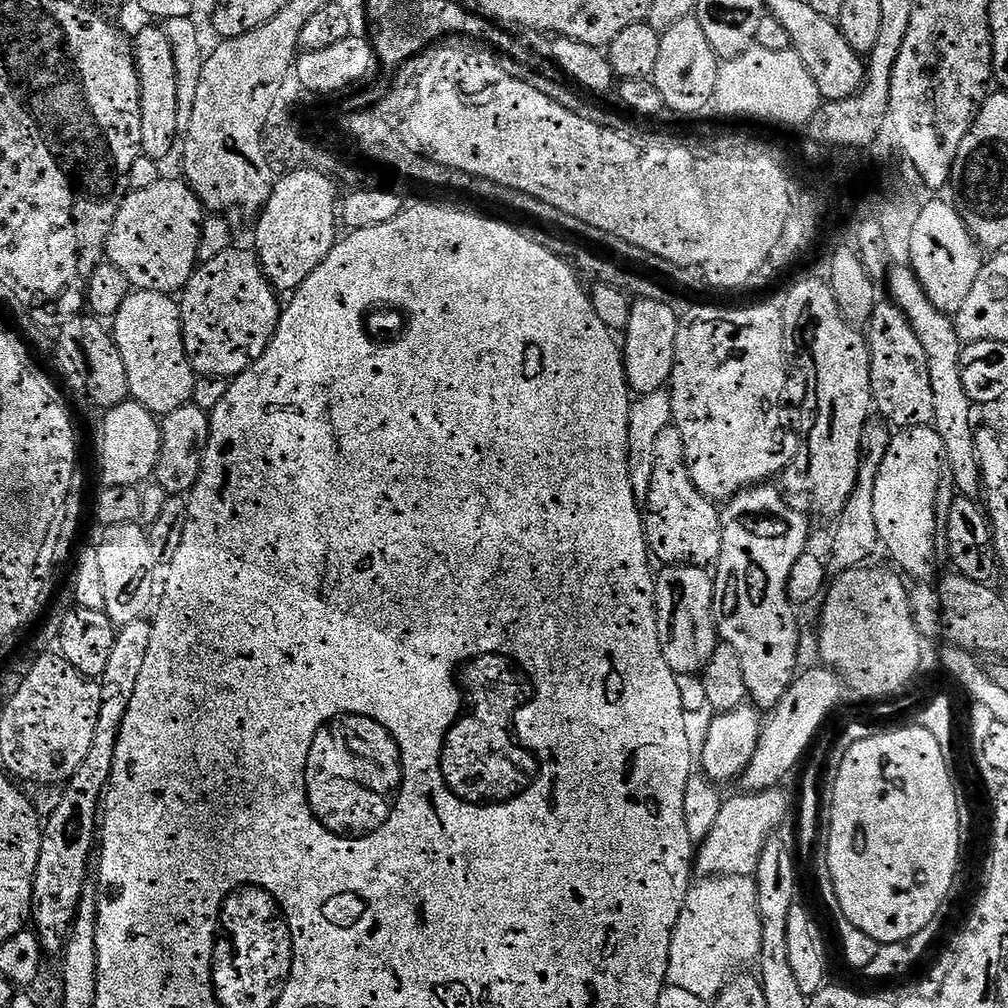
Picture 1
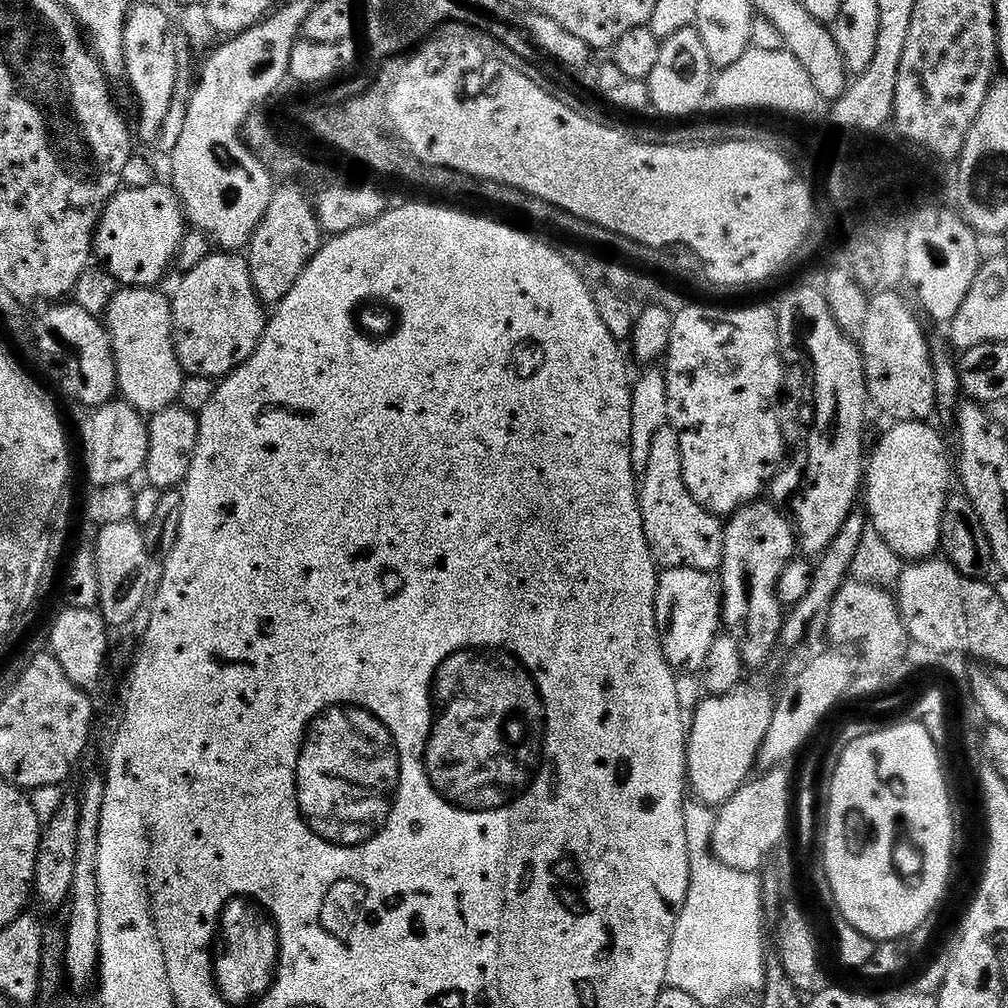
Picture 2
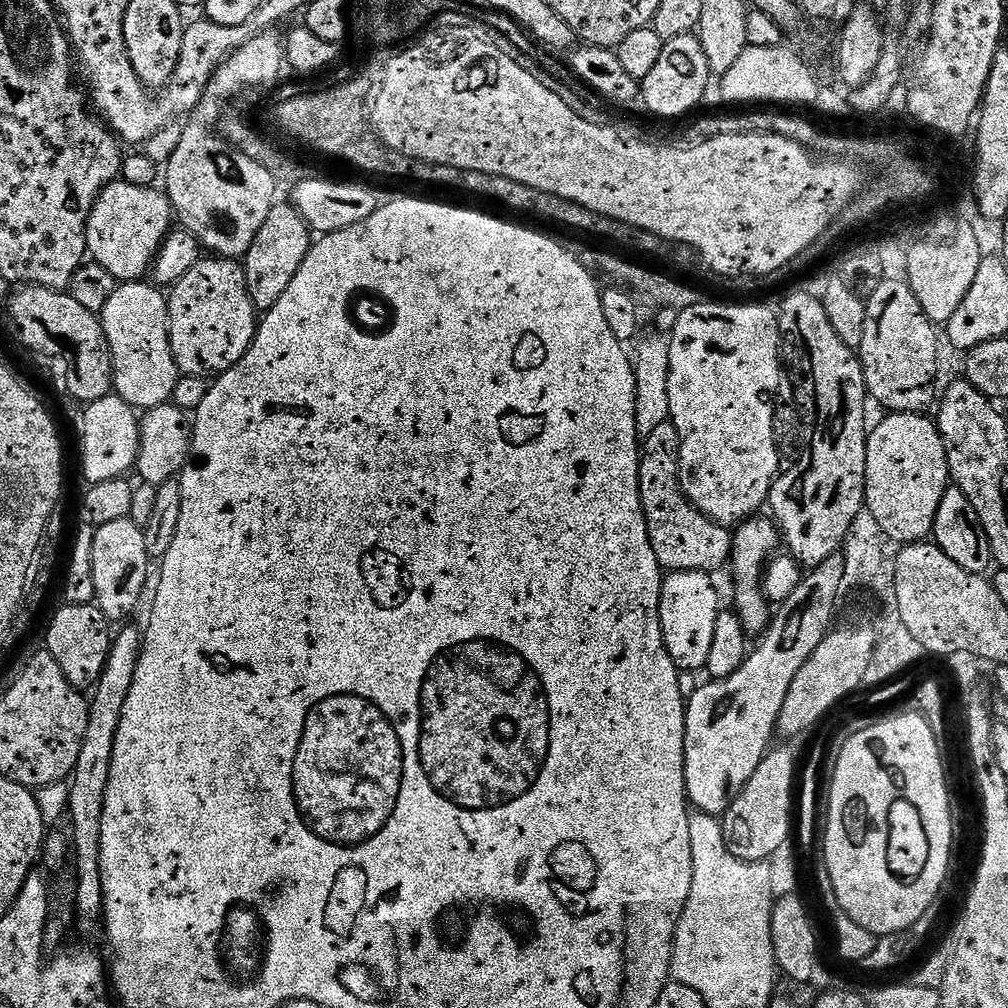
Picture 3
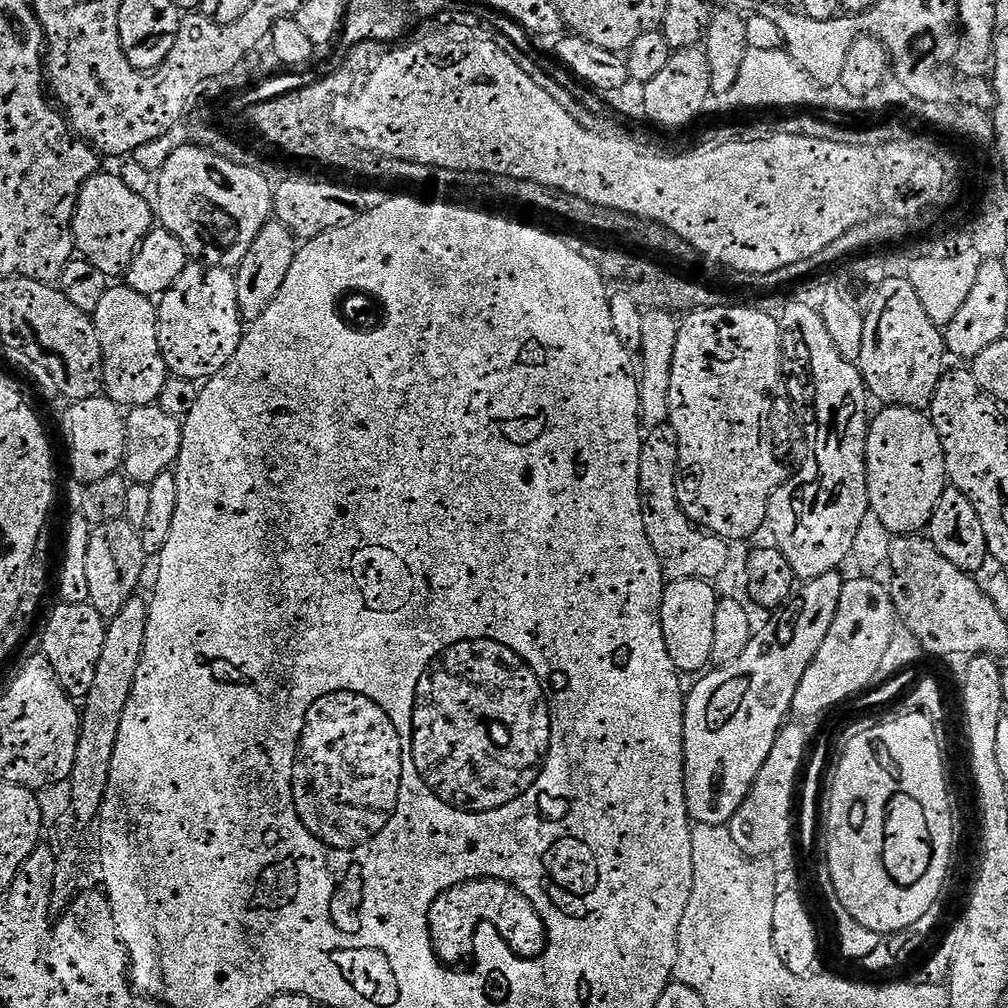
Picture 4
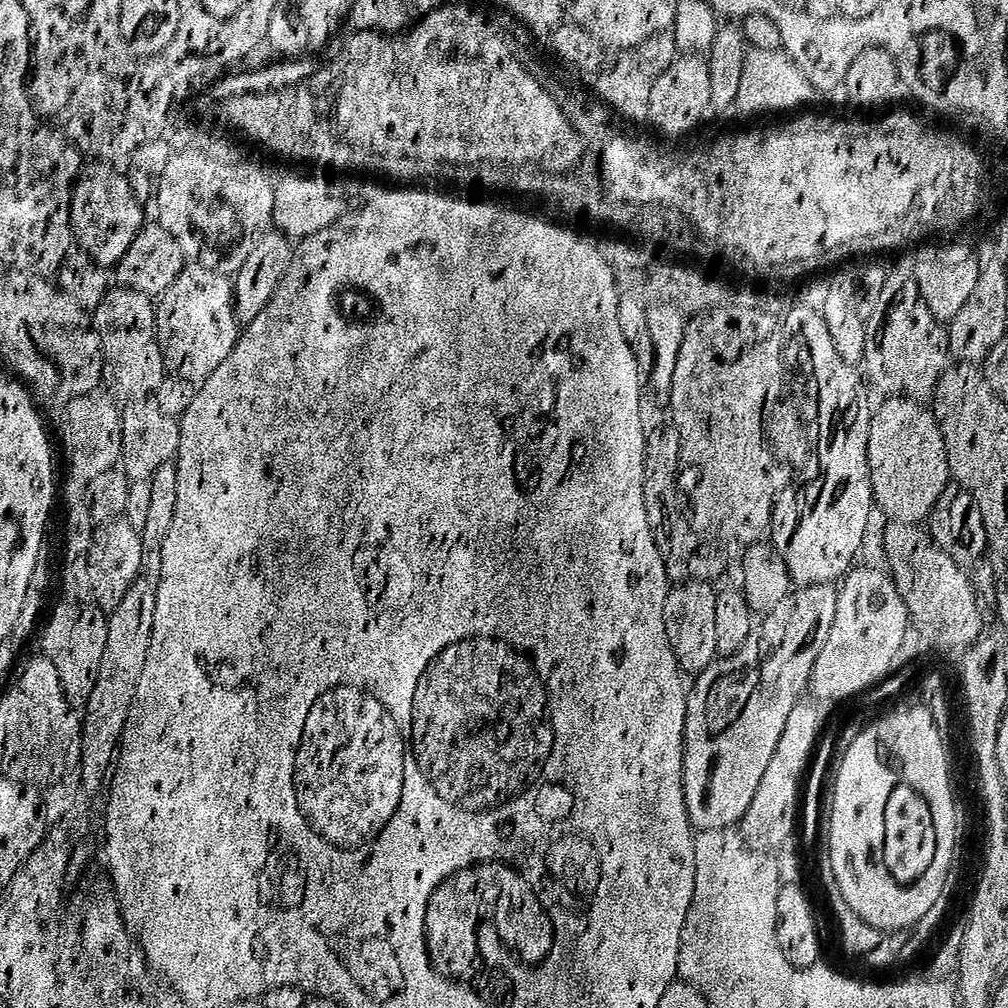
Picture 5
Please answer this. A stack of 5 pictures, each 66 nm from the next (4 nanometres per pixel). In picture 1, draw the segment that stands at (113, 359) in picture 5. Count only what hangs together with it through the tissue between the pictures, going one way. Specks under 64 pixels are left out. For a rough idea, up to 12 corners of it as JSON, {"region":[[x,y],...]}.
{"region":[[129,291],[110,331],[131,399],[160,418],[197,373],[169,293]]}

